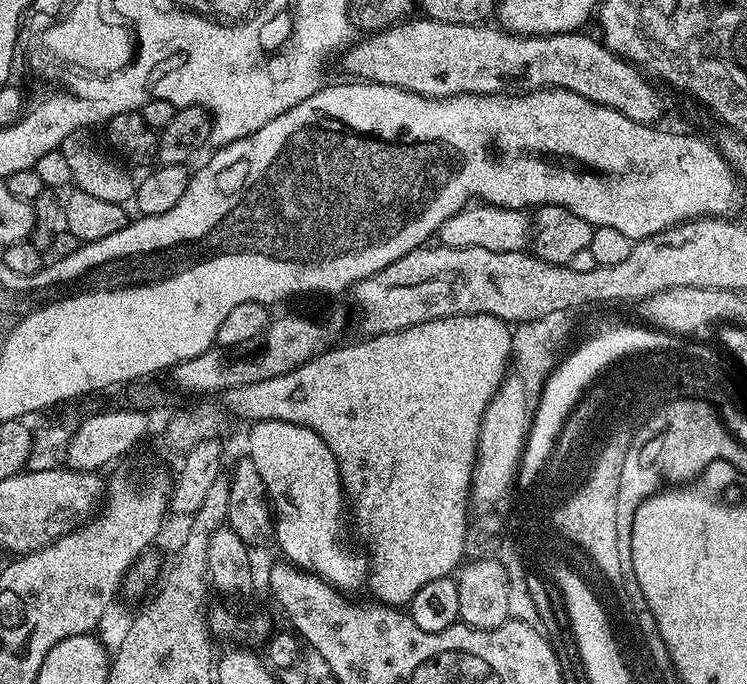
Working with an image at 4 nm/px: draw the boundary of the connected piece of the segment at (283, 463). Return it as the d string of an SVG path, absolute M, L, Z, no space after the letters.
M257 420L251 425L252 428L248 432L248 452L247 459L254 462L255 468L258 469L258 474L262 477L262 482L268 491L268 498L272 505L274 513L274 544L280 547L280 552L285 561L290 564L295 564L296 567L304 569L305 572L311 572L313 576L320 576L327 584L339 590L341 593L349 594L348 592L356 592L361 587L365 587L368 578L367 557L359 556L356 552L351 552L348 549L348 544L344 541L344 504L346 508L346 493L344 484L340 481L340 464L334 458L334 454L330 454L330 446L326 446L326 442L322 442L322 438L314 431L306 426L298 426L290 422L282 422L281 420Z

